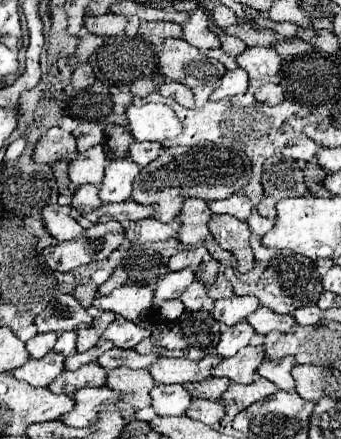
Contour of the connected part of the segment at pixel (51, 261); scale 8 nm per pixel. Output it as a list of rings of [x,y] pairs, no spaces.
[[[118,221],[96,223],[88,227],[80,237],[54,243],[42,249],[44,265],[52,271],[72,271],[80,265],[106,259],[124,241],[122,225]]]

